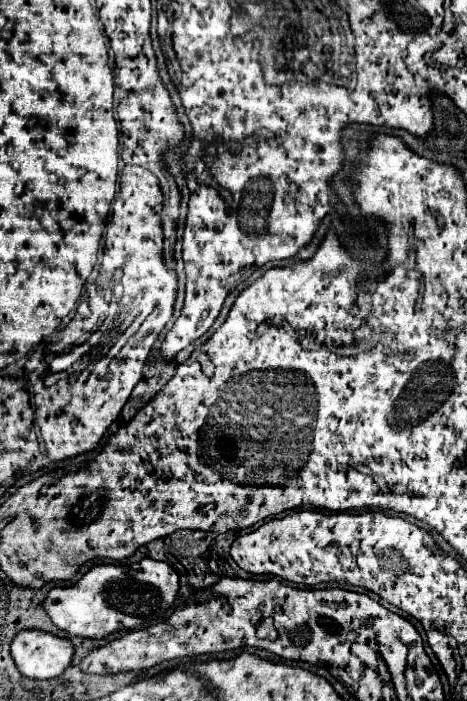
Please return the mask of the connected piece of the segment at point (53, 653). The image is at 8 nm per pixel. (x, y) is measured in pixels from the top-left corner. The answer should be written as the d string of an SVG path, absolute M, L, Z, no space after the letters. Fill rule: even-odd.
M20 630L10 642L10 654L24 676L50 680L70 666L74 646L68 638L50 632Z

